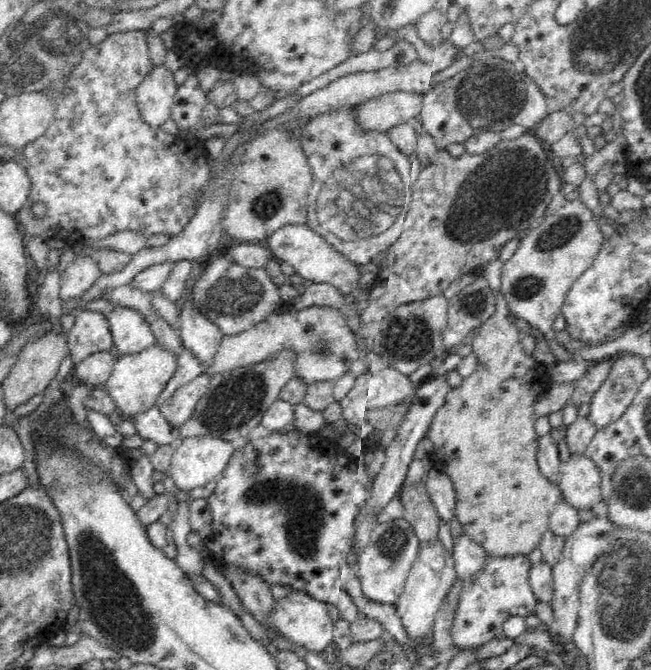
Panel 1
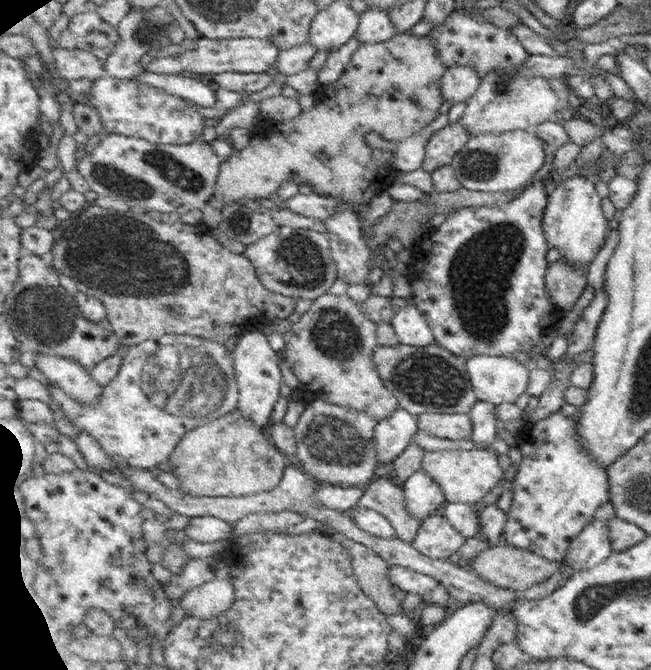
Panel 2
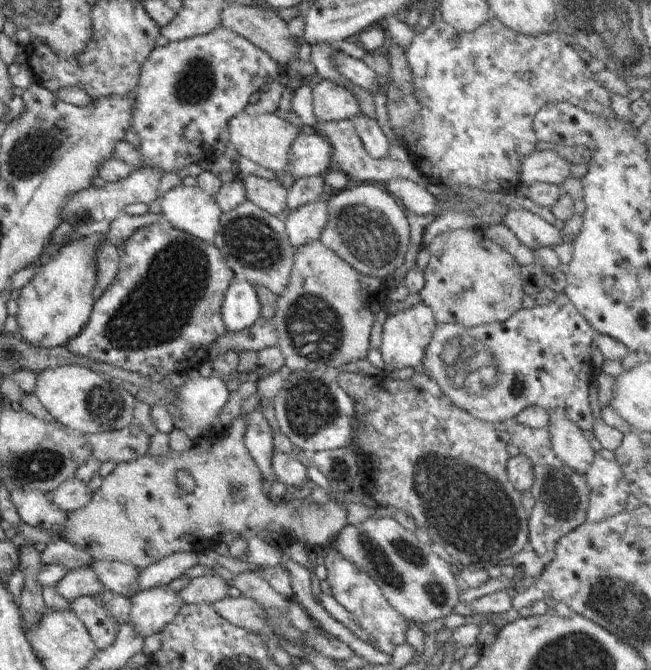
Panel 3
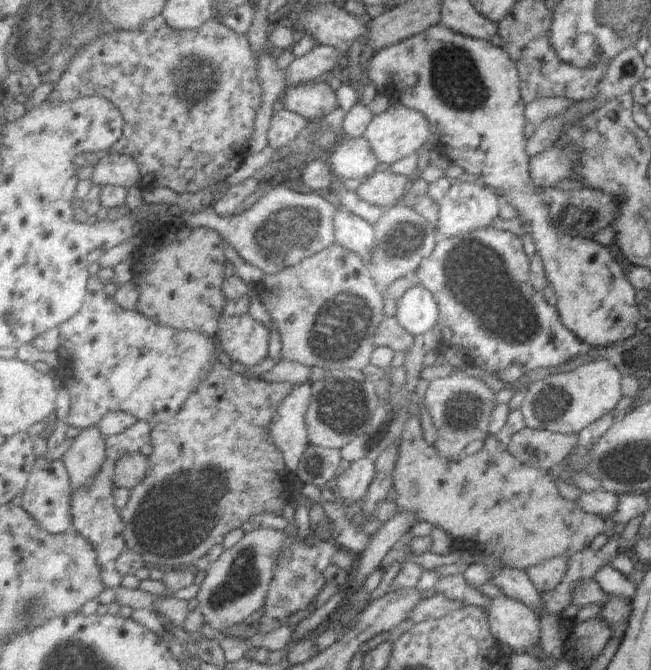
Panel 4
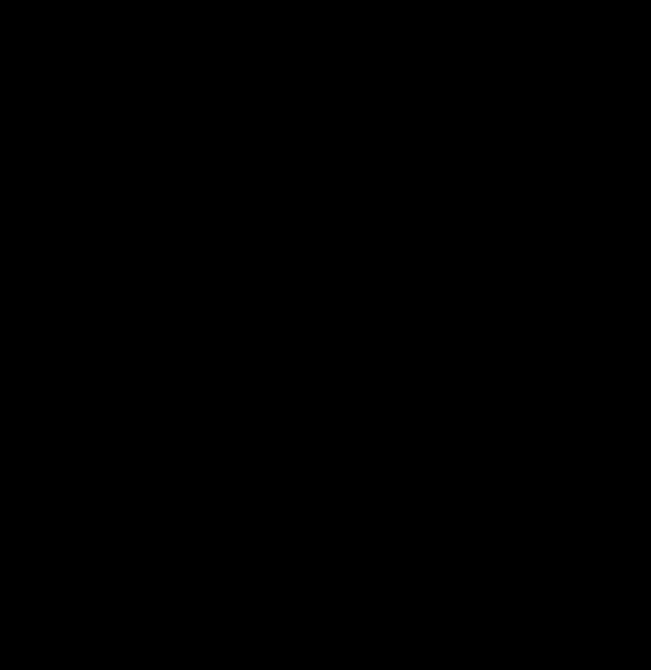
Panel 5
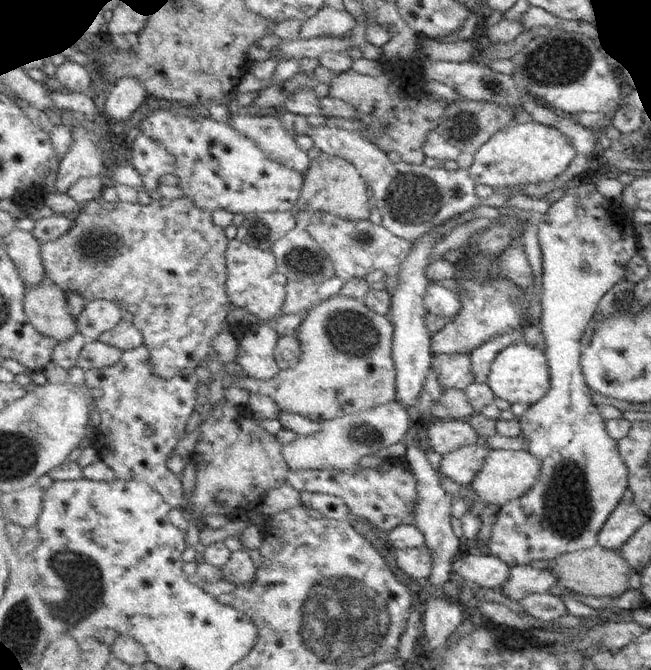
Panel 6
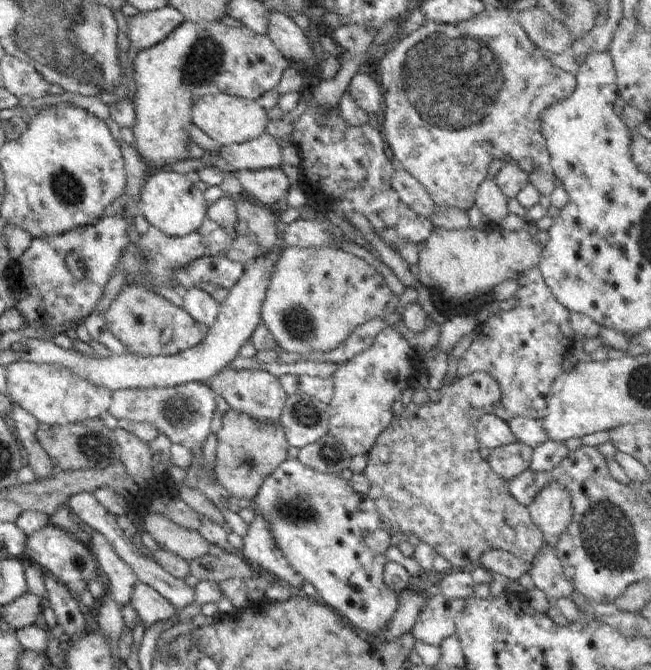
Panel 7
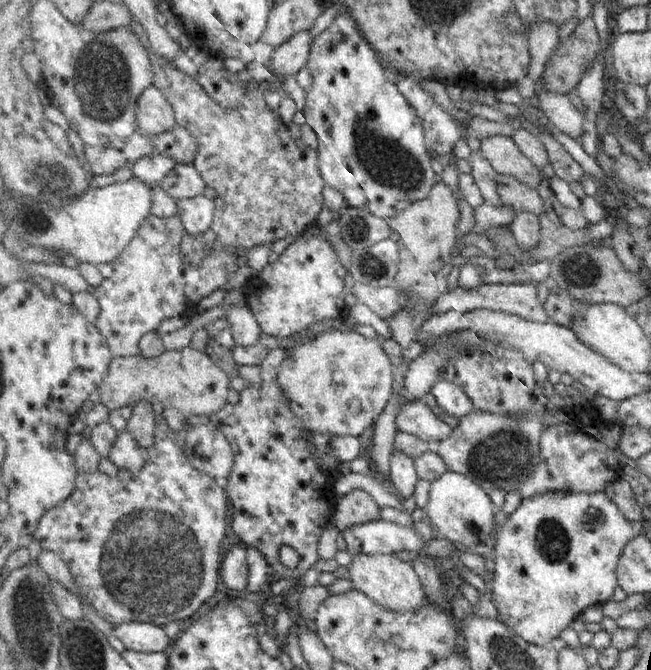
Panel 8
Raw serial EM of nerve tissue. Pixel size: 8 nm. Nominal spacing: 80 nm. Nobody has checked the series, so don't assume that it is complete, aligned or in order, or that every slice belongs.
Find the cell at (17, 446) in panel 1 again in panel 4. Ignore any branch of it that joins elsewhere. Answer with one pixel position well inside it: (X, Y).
(456, 13)

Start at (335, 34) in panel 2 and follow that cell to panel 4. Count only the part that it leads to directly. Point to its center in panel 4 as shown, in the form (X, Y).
(511, 623)

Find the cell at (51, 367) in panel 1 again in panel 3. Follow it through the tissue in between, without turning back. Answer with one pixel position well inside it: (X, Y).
(269, 32)

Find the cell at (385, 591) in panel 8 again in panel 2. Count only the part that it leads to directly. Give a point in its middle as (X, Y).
(467, 475)

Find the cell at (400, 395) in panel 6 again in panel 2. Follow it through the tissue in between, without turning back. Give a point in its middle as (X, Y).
(391, 435)

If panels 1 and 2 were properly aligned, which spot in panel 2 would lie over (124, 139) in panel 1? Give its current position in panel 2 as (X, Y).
(256, 613)

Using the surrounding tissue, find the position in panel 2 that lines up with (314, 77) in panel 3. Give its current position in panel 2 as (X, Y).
(463, 554)

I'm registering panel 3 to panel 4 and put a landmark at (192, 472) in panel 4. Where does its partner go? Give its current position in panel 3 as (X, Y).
(458, 472)

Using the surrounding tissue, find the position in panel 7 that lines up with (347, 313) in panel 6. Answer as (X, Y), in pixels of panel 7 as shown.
(296, 343)

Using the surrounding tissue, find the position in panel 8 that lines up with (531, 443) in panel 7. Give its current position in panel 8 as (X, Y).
(156, 191)

